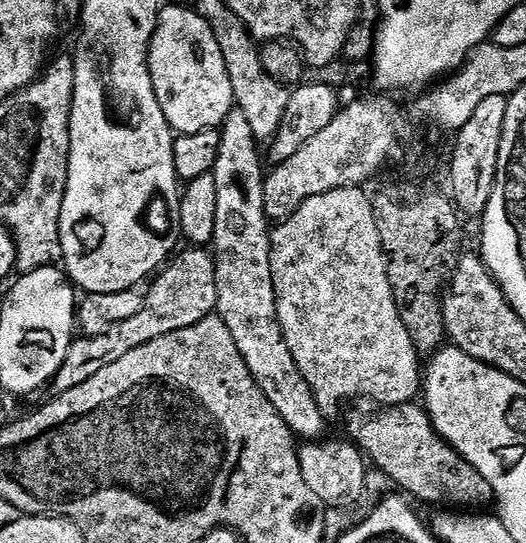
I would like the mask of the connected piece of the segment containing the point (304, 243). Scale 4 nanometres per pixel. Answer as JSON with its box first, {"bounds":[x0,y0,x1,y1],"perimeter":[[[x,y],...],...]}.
{"bounds":[270,187,424,419],"perimeter":[[[340,187],[328,191],[324,195],[316,195],[304,202],[291,217],[286,218],[271,232],[270,250],[272,251],[272,283],[276,295],[276,311],[278,322],[284,331],[284,343],[288,343],[288,351],[292,351],[292,359],[296,359],[296,367],[300,367],[300,375],[312,387],[316,395],[316,403],[320,411],[327,418],[334,419],[338,408],[345,401],[354,401],[357,397],[367,397],[375,401],[375,406],[389,407],[392,405],[409,405],[419,396],[424,385],[424,373],[418,369],[420,354],[410,338],[408,327],[402,322],[402,314],[398,311],[398,300],[394,298],[392,287],[388,283],[388,267],[386,266],[386,252],[382,250],[380,231],[376,231],[376,215],[374,214],[374,202],[371,194],[362,187]]]}

